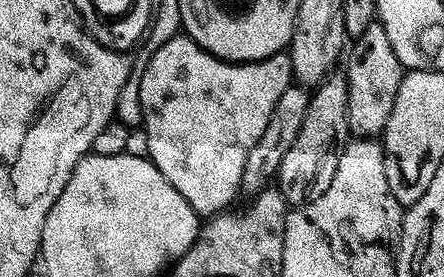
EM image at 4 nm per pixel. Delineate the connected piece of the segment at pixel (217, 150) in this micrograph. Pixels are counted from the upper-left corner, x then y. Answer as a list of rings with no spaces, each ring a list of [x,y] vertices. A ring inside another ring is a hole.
[[[177,36],[166,40],[166,44],[158,47],[150,56],[140,81],[140,103],[144,117],[142,131],[144,130],[145,136],[148,137],[147,157],[156,165],[158,172],[162,172],[162,176],[166,176],[168,183],[188,201],[190,208],[196,211],[197,215],[215,216],[227,211],[231,207],[228,205],[240,194],[240,181],[242,172],[246,168],[246,156],[250,156],[250,148],[254,148],[254,144],[258,144],[258,136],[262,136],[263,130],[266,129],[266,123],[270,120],[270,112],[274,112],[274,104],[278,104],[278,96],[282,96],[282,92],[286,92],[286,88],[293,85],[293,82],[292,60],[284,52],[257,62],[223,62],[221,58],[215,58],[213,54],[203,50],[193,38]]]

